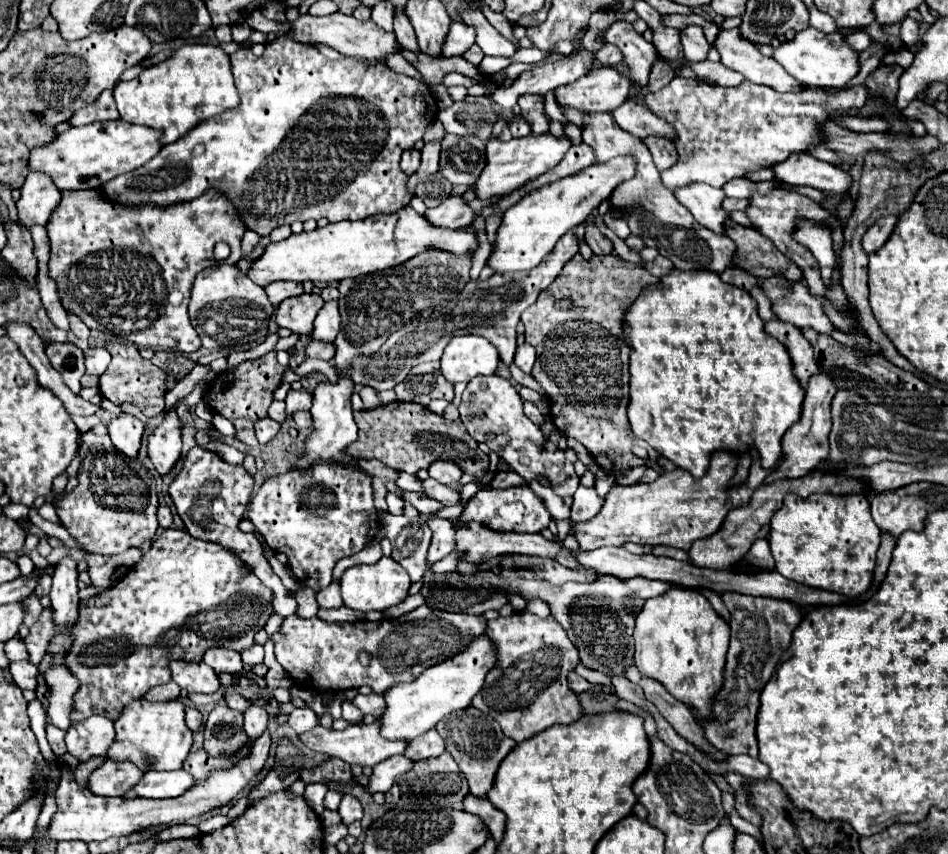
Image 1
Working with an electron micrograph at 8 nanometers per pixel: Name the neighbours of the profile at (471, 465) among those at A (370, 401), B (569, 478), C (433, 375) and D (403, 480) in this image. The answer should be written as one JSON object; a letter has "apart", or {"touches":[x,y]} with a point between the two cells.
{"A":{"touches":[373,407]},"B":{"touches":[467,431]},"C":{"touches":[412,401]},"D":{"touches":[406,472]}}

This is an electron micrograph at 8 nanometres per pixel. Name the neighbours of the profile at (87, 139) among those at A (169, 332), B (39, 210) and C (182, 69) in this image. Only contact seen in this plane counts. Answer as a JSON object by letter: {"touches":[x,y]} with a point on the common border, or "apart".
{"A":{"touches":[81,190]},"B":{"touches":[47,178]},"C":{"touches":[146,127]}}

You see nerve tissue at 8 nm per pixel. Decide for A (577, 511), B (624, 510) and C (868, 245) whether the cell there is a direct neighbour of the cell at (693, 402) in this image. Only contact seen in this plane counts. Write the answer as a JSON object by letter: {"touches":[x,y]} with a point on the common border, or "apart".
{"A":"apart","B":{"touches":[737,465]},"C":"apart"}

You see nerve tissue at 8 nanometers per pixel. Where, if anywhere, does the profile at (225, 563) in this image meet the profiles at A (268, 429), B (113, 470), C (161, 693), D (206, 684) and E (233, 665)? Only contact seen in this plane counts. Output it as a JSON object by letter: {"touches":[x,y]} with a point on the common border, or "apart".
{"A":"apart","B":{"touches":[153,543]},"C":{"touches":[156,686]},"D":{"touches":[182,659]},"E":{"touches":[222,647]}}

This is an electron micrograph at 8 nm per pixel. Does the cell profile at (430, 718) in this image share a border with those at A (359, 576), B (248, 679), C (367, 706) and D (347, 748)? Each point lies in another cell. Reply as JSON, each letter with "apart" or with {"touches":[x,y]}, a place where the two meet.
{"A":"apart","B":"apart","C":{"touches":[383,706]},"D":{"touches":[386,738]}}

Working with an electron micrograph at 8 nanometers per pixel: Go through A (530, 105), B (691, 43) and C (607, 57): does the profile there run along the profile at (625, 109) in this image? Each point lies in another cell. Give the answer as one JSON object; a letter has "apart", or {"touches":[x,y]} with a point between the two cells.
{"A":"apart","B":"apart","C":"apart"}

